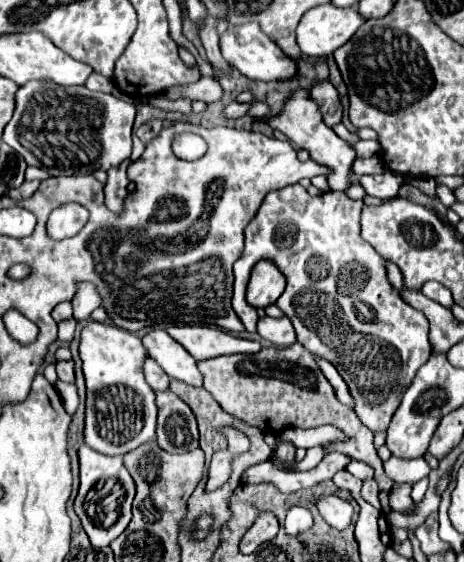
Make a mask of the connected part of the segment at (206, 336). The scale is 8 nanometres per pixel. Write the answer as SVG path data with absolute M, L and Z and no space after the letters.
M172 325L172 327L166 327L166 333L174 337L196 361L204 361L220 355L234 355L234 353L256 353L262 349L258 341L240 339L216 327Z

